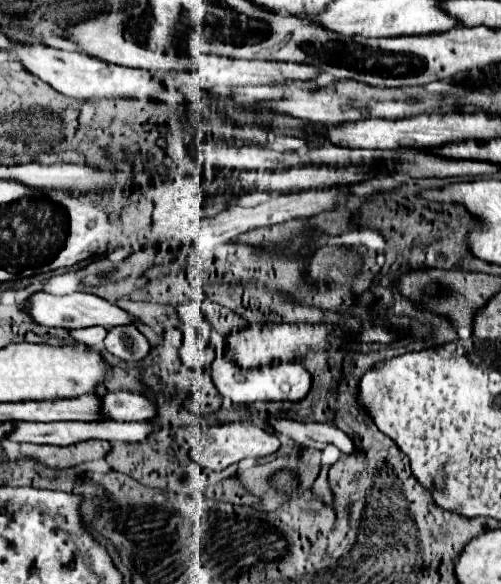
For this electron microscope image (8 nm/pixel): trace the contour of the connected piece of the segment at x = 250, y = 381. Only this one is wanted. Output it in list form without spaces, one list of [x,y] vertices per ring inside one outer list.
[[[215,360],[211,376],[213,376],[213,384],[219,390],[219,394],[227,402],[233,402],[233,404],[251,404],[257,400],[301,402],[313,386],[313,376],[307,372],[303,364],[273,364],[269,368],[259,368],[259,370],[241,370],[229,360]]]

